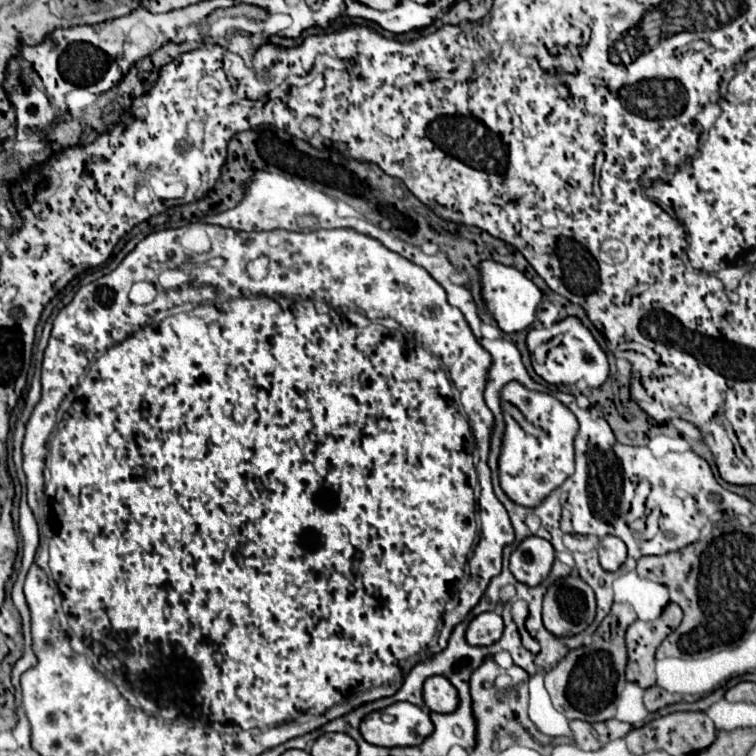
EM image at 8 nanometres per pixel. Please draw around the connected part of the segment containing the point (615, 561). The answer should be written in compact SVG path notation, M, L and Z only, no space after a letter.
M605 536L603 540L599 540L597 552L601 568L607 572L617 572L627 560L627 546L615 536Z

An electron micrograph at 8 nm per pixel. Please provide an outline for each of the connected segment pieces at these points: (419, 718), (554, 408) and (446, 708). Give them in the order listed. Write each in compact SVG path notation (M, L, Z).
M395 702L389 708L371 712L363 718L361 736L375 746L407 748L419 746L435 730L429 712L409 702Z
M509 382L501 392L505 414L505 438L499 456L499 478L503 492L519 506L539 506L573 472L577 418L551 394L531 392L519 382Z
M431 676L423 684L423 700L429 710L439 714L451 714L459 706L459 694L455 686L443 676Z

